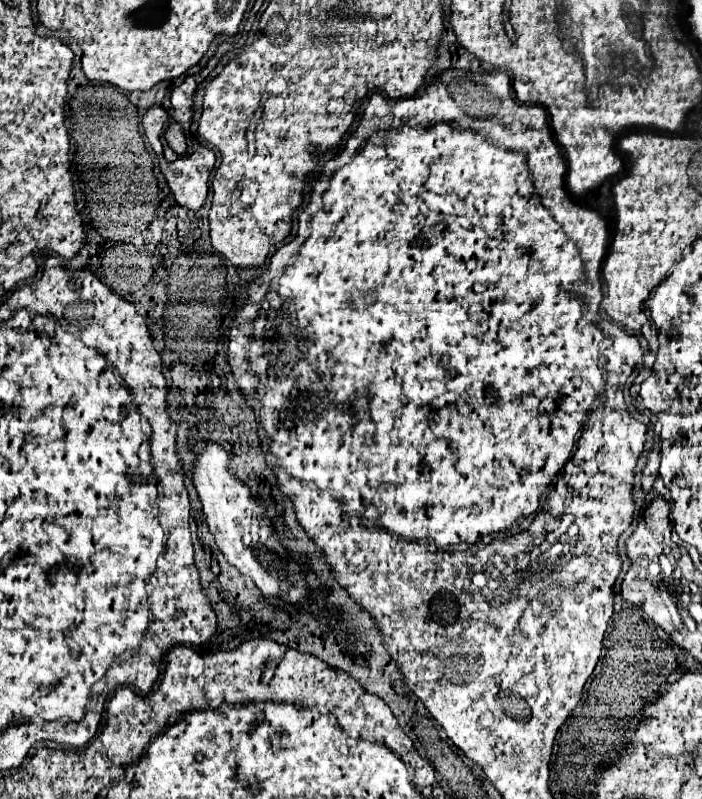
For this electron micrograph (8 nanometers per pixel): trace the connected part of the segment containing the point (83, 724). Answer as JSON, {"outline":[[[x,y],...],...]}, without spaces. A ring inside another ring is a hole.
{"outline":[[[87,712],[79,722],[69,721],[68,724],[47,722],[45,724],[45,737],[54,742],[60,742],[64,746],[84,746],[90,742],[98,732],[98,726],[102,720],[98,712]],[[55,735],[55,737],[54,737]]]}

